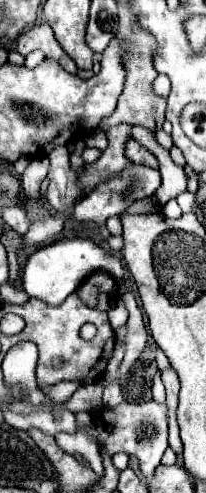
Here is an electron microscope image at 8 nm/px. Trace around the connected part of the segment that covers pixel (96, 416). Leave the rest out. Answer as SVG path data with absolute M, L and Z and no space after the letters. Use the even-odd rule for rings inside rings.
M123 401L117 407L109 407L109 409L103 407L103 411L93 413L91 425L85 427L85 431L99 445L101 451L107 451L107 455L115 455L115 453L137 455L141 465L157 467L161 463L165 449L169 447L167 445L167 405L157 401L145 401L145 403Z

